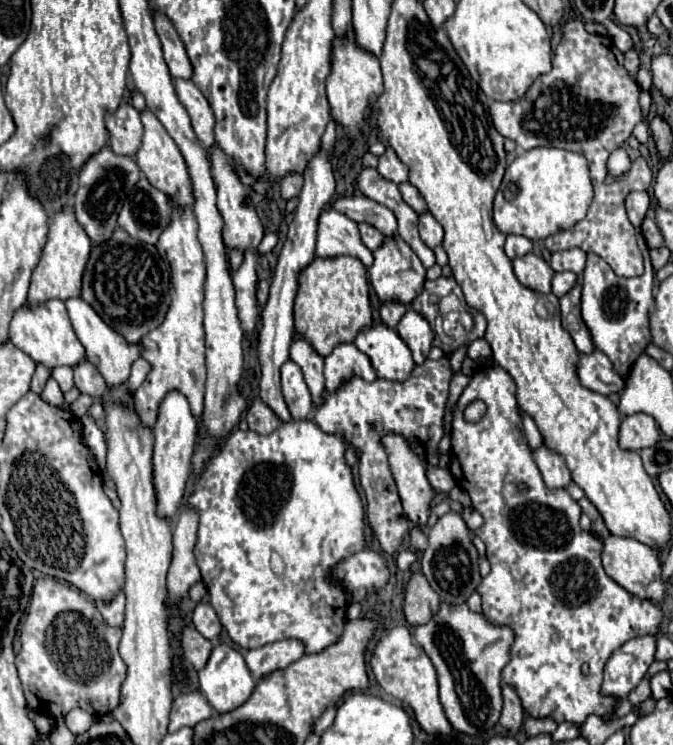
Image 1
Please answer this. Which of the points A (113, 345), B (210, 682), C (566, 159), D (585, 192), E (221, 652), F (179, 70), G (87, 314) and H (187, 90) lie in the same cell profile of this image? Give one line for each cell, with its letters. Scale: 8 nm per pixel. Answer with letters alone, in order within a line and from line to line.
A G
B E
C D
F
H

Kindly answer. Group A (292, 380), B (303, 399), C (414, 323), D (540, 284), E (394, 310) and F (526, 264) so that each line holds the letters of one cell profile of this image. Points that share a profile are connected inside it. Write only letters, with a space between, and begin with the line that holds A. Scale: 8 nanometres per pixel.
A B
C
D F
E

